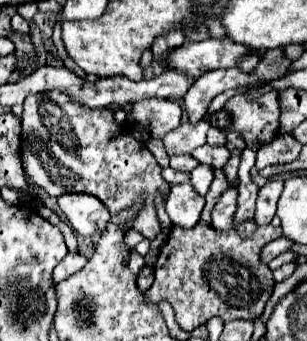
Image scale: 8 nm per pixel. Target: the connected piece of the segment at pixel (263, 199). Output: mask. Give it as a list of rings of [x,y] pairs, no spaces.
[[[271,178],[261,190],[257,198],[257,212],[255,212],[255,222],[257,224],[269,224],[271,218],[275,216],[275,204],[279,198],[279,192],[283,190],[283,180],[281,178]]]

